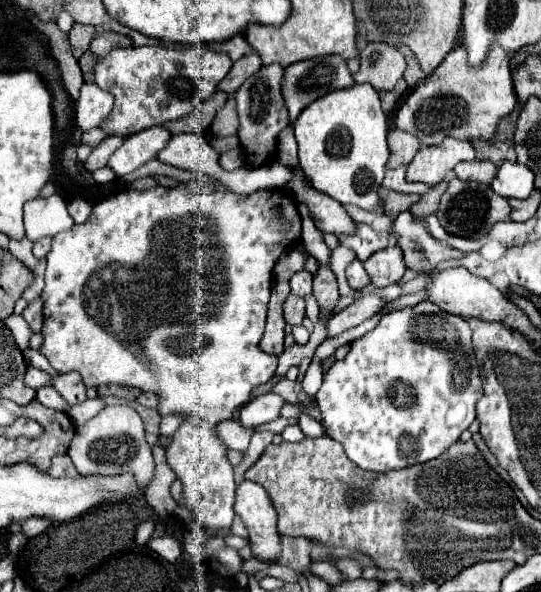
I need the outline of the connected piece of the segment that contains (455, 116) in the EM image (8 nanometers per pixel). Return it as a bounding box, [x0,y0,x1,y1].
[396,46,516,146]

